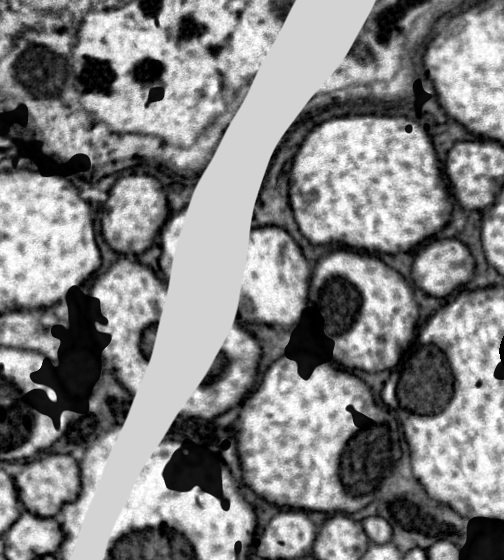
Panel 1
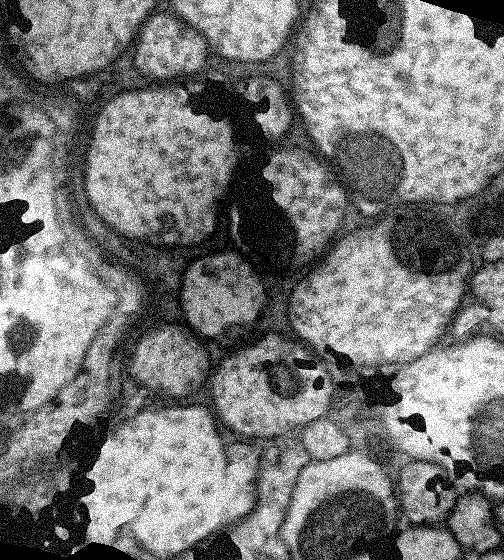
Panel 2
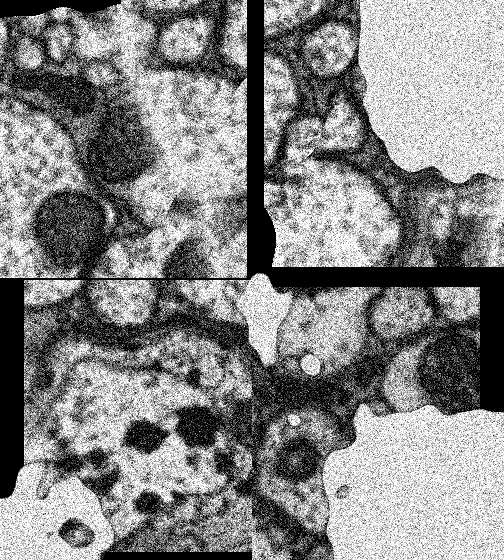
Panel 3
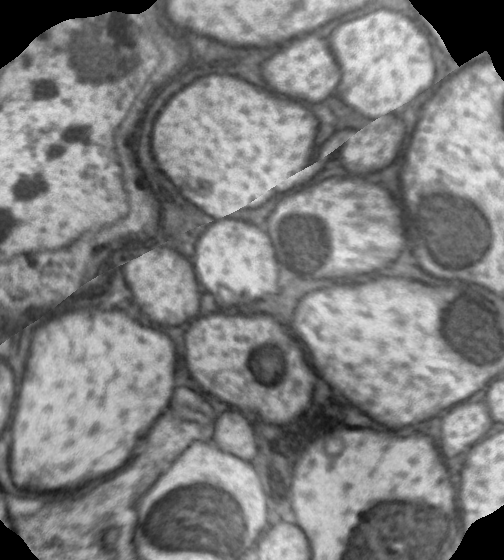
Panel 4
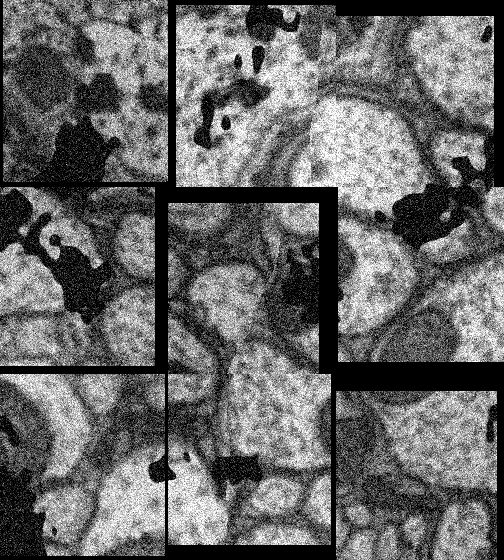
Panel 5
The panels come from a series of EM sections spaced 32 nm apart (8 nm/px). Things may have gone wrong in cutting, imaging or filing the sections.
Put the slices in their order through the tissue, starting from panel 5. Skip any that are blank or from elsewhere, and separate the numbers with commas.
5, 4, 3, 2, 1

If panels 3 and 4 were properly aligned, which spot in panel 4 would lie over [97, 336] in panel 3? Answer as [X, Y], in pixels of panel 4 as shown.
[131, 242]

